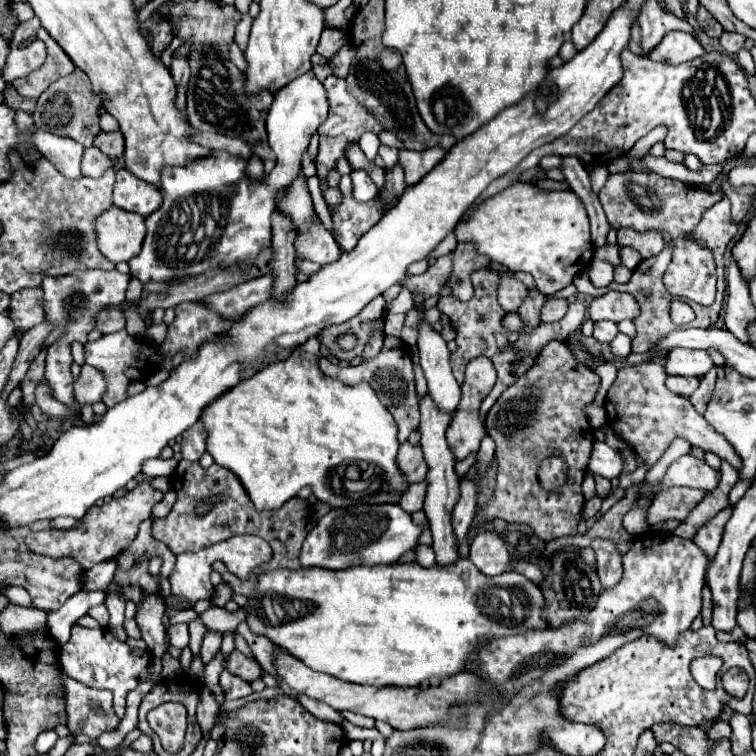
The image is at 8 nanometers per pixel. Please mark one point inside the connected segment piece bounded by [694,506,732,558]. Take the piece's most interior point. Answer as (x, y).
(709, 537)

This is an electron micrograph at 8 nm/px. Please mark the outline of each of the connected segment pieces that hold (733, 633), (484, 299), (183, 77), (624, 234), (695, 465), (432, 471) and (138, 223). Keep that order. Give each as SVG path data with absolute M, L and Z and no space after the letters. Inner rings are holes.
M738 626L734 630L730 630L730 632L718 632L716 636L718 636L720 642L740 642L740 644L746 642L746 634Z
M476 270L472 272L470 276L472 280L472 286L474 286L474 296L472 300L468 302L460 302L456 296L442 296L438 300L438 308L442 314L446 314L450 318L450 324L456 328L458 336L456 336L456 344L458 348L452 352L450 356L450 364L452 364L452 372L454 372L454 378L458 382L464 380L464 368L466 364L484 354L492 360L496 372L498 372L498 384L496 388L486 396L486 400L482 402L482 416L486 416L486 412L494 406L494 402L500 398L500 394L512 386L520 376L524 376L536 362L540 350L544 348L544 344L552 342L552 340L568 340L568 336L582 326L584 322L584 314L586 314L586 308L582 302L572 302L566 316L556 322L556 324L540 324L538 328L532 330L532 334L524 334L524 332L508 332L504 326L502 326L502 318L504 318L504 310L500 308L500 304L496 302L496 288L498 288L498 274L492 272L492 270ZM508 334L522 334L522 344L518 342L512 342L508 338Z
M172 54L170 70L172 70L172 76L174 76L176 86L178 86L176 106L180 110L184 110L186 108L186 86L188 86L188 78L190 78L190 64L188 64L188 60L184 56L174 56Z
M618 230L618 242L638 250L644 260L656 256L664 248L664 240L660 240L658 232L638 234L638 232L632 232L632 230Z
M686 454L670 464L666 476L656 486L656 494L666 488L672 488L672 486L714 490L718 486L718 482L720 482L720 472L712 470L706 462L700 462L694 456Z
M426 394L422 400L420 400L420 432L422 432L422 450L424 450L424 458L428 462L428 494L426 494L426 502L424 502L424 512L426 512L426 518L430 522L430 530L432 530L432 536L434 536L434 552L436 552L436 564L438 566L450 566L450 564L456 564L456 560L460 558L458 554L458 538L454 534L454 528L452 528L452 510L454 510L454 504L460 496L458 492L458 482L460 478L456 476L454 472L454 454L450 452L448 448L448 442L446 442L446 428L450 426L452 422L452 414L448 412L442 412L438 408L436 402L432 402L432 398Z
M112 206L108 212L104 212L104 216L100 216L100 220L96 220L96 232L100 252L110 262L118 264L140 254L146 236L146 224L140 214L124 212Z

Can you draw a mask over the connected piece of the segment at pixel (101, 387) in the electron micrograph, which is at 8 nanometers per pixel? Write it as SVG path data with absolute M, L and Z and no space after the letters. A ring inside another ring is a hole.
M82 366L80 376L74 380L74 394L80 406L94 404L102 400L102 394L106 390L106 380L102 374L92 366Z

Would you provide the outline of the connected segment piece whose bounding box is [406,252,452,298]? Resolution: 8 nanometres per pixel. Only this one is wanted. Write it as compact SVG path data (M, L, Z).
M452 252L446 256L440 256L436 260L434 268L428 268L424 274L406 278L406 286L408 286L408 290L420 292L422 296L430 298L430 296L440 294L440 290L450 274L452 274Z

